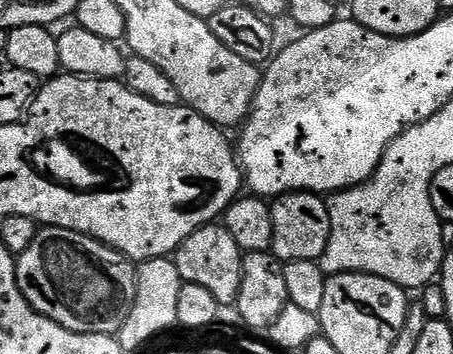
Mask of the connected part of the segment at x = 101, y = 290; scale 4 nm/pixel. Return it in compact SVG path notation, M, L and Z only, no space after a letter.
M43 227L36 234L32 246L28 246L28 250L24 250L24 254L17 257L16 263L18 265L18 285L20 286L20 290L24 294L26 301L42 316L52 318L52 322L56 322L68 330L79 332L80 334L114 334L122 327L122 323L128 318L128 314L132 310L132 302L136 298L136 290L138 289L138 278L135 265L127 260L126 257L115 248L109 248L106 244L101 244L99 240L93 240L91 236L85 236L79 232L64 230L63 228Z

